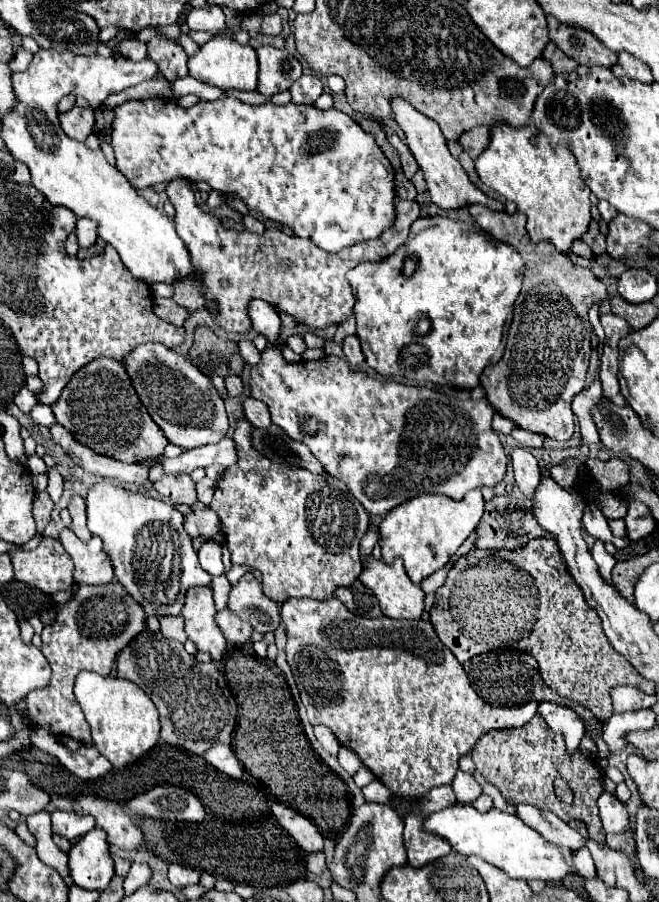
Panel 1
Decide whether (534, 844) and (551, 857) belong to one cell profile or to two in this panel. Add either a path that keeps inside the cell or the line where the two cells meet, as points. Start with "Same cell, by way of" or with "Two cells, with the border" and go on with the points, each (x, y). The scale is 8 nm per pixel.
Same cell, by way of (544, 850)

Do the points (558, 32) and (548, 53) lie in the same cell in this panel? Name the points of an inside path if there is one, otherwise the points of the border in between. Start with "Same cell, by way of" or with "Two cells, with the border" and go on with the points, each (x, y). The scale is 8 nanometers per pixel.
Two cells, with the border (550, 41), (555, 42), (555, 44), (569, 58), (572, 58), (574, 61), (577, 61), (580, 65)

